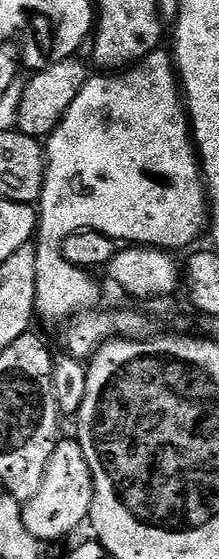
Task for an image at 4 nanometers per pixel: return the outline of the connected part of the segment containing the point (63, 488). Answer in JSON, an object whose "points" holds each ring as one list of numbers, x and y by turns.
{"points":[[64,436,50,455,50,464,46,464,38,492,34,492,30,501,23,503,22,521,30,531,30,536,34,536,40,543,56,542,74,533,83,522,85,525,89,521,93,498,90,466,86,464,86,456,82,456,80,443,75,437]]}

